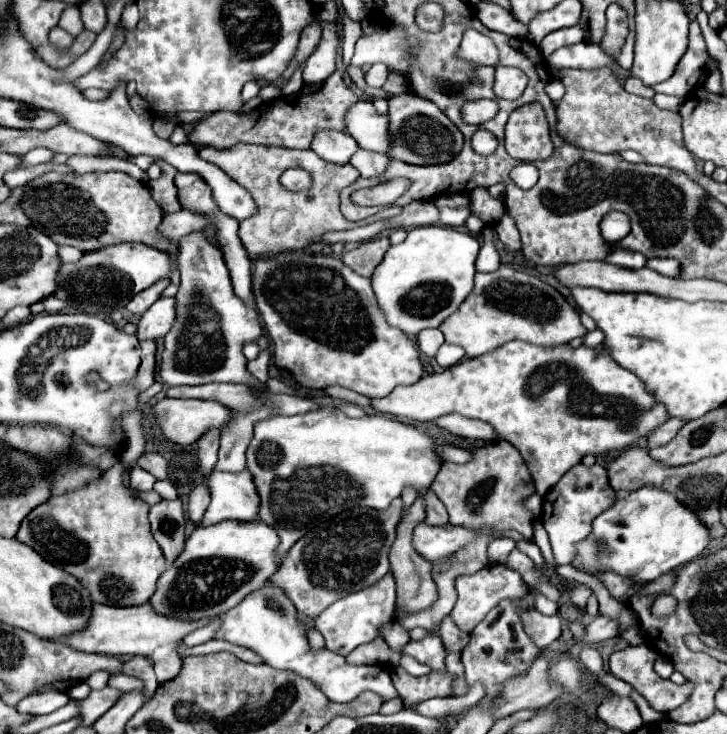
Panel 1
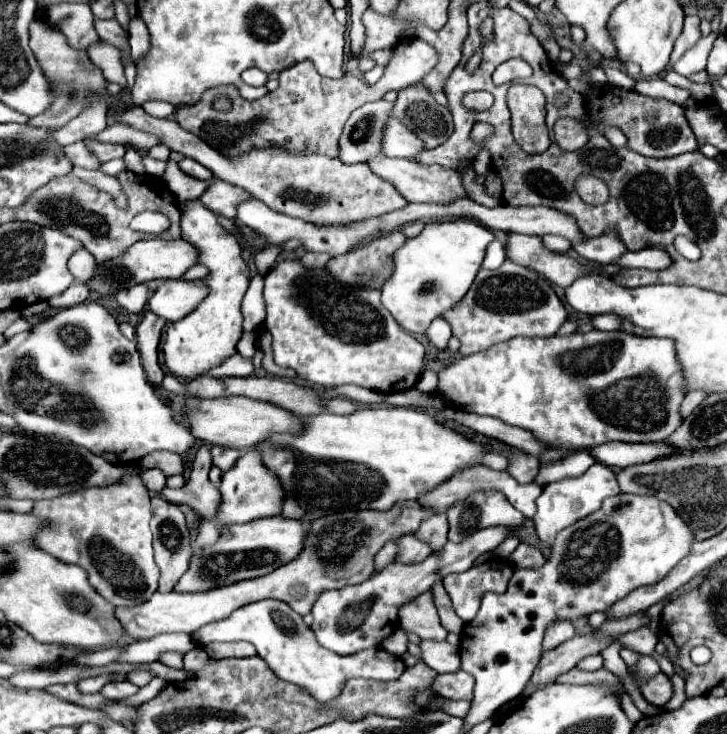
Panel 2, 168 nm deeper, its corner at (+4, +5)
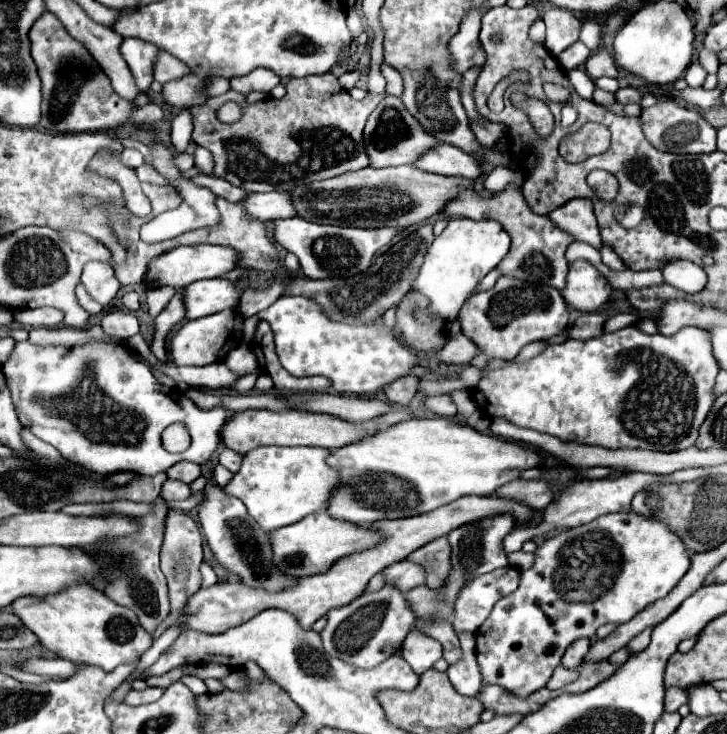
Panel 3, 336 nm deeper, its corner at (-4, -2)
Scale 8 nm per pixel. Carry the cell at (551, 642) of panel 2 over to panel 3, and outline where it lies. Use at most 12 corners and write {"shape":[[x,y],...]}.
{"shape":[[577,639],[563,653],[561,665],[575,669],[589,651],[589,639]]}

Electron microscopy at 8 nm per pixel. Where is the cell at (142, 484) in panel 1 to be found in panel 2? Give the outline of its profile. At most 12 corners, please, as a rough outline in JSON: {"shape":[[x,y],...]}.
{"shape":[[143,470],[141,480],[151,492],[161,492],[167,476],[157,470]]}

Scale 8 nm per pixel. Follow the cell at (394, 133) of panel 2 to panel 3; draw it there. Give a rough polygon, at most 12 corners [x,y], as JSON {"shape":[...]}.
{"shape":[[447,143],[431,147],[413,165],[421,171],[477,179],[471,153]]}

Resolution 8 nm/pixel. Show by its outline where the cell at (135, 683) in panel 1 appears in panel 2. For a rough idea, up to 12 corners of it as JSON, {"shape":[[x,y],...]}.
{"shape":[[133,670],[127,680],[145,686],[155,678],[155,672]]}

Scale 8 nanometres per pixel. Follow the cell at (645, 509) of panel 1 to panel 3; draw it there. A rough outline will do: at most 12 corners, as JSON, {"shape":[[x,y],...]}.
{"shape":[[603,515],[547,539],[475,633],[527,697],[569,643],[665,597],[691,553]]}

